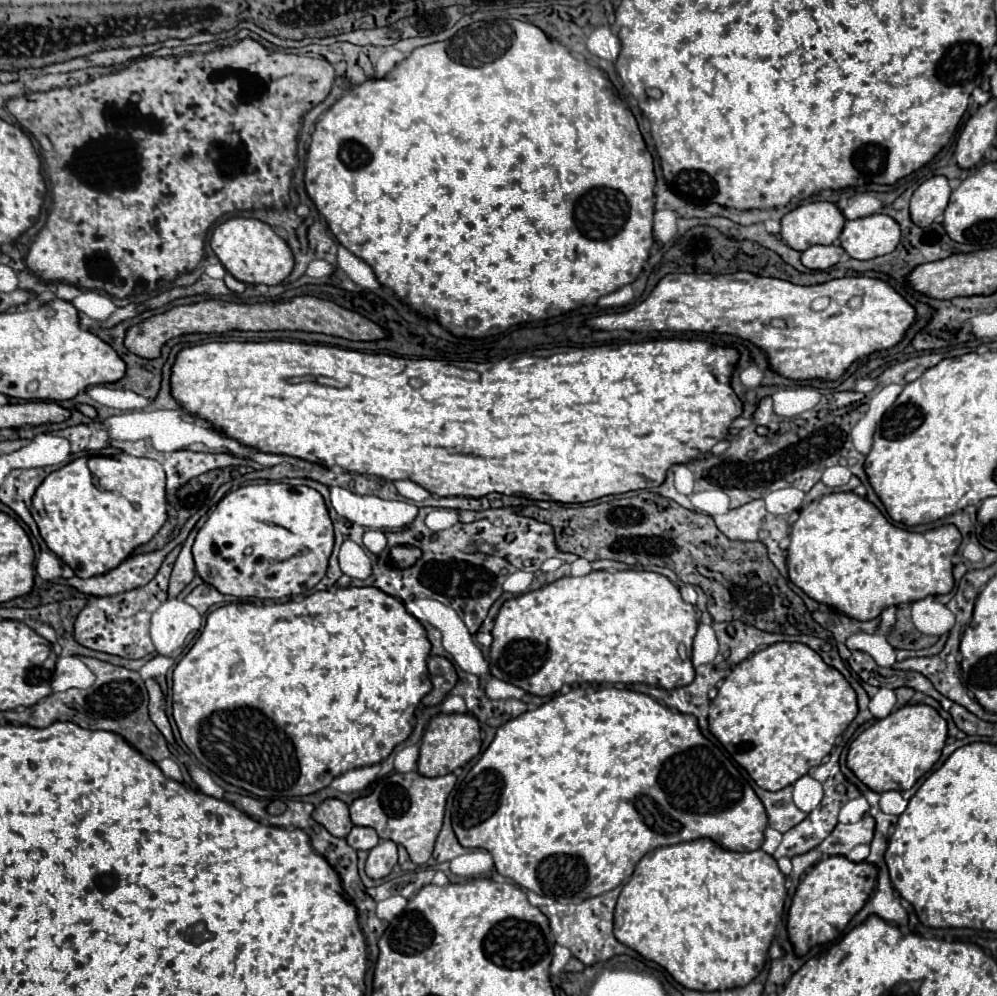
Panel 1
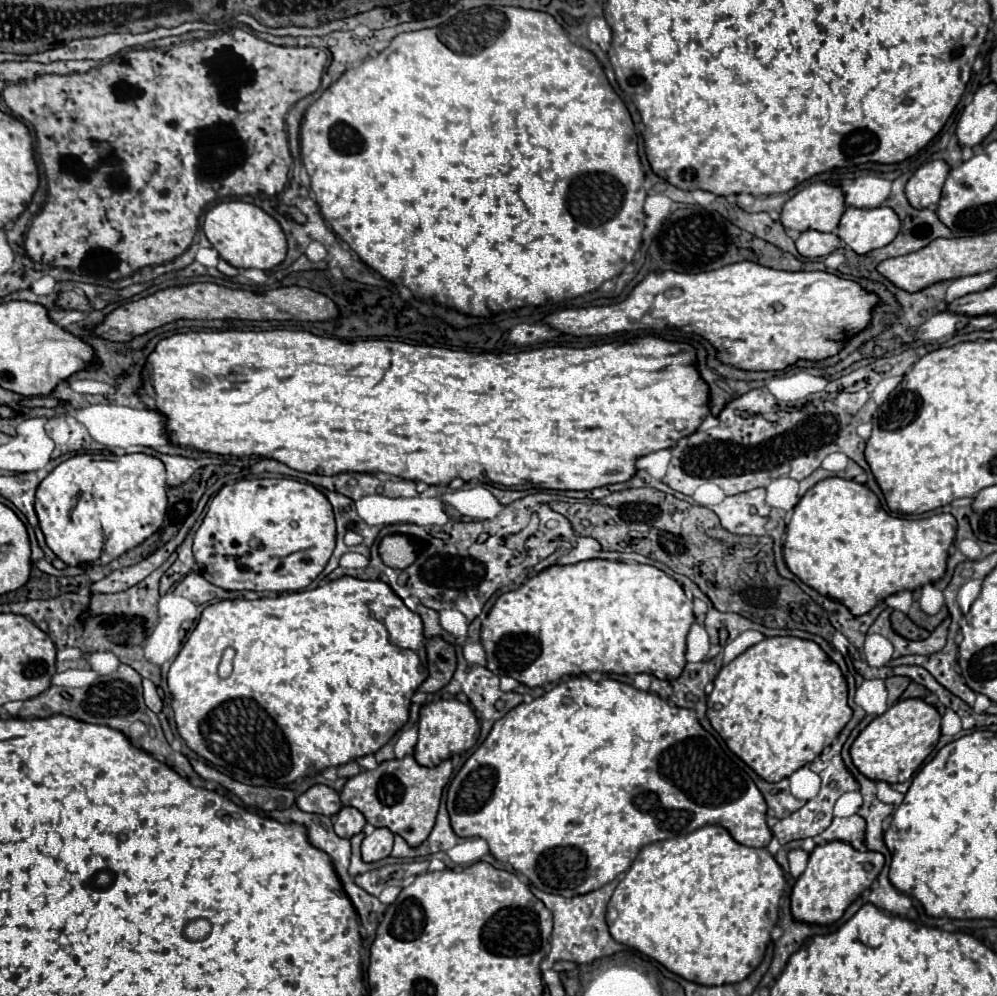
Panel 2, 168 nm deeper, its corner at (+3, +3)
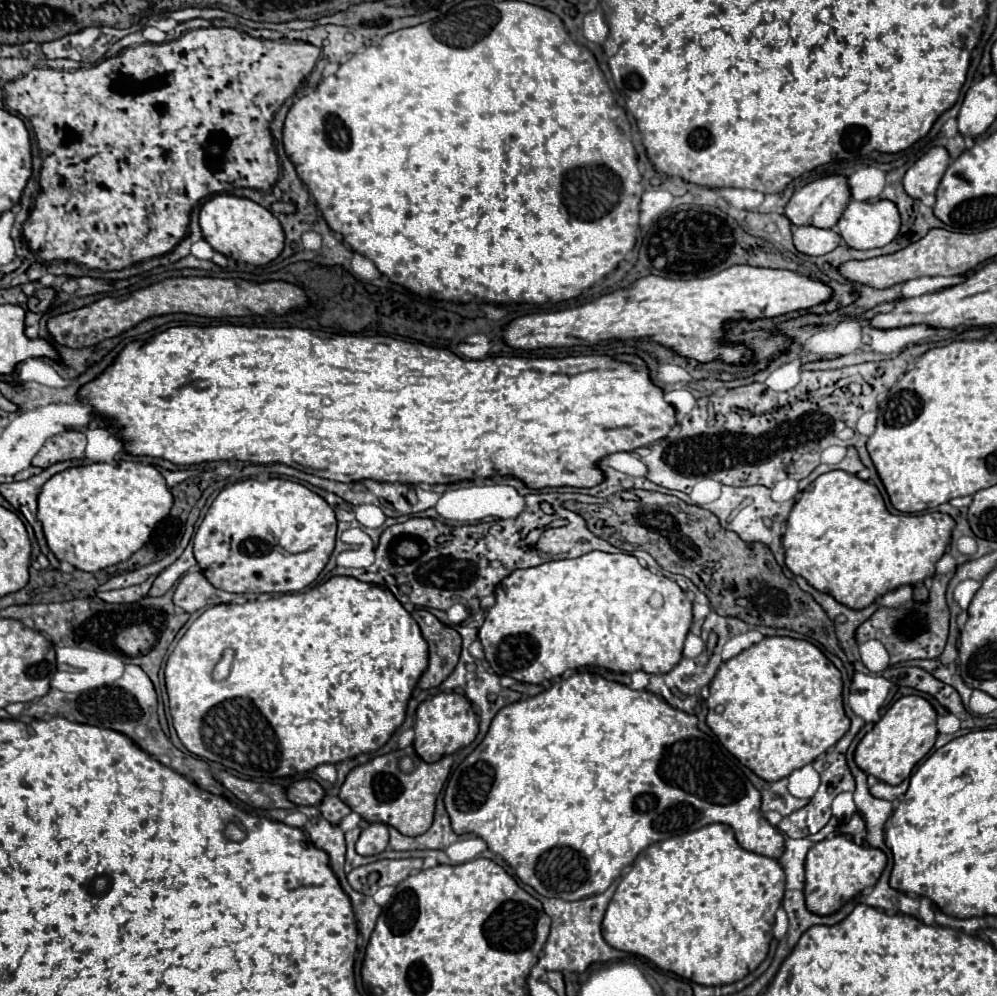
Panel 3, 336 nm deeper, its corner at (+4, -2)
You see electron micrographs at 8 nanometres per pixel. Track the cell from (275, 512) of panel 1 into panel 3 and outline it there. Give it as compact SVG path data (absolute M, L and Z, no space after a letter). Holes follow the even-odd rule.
M246 479L226 487L210 505L194 535L194 557L206 579L228 593L296 593L316 581L336 541L336 517L330 505L308 487L290 479Z

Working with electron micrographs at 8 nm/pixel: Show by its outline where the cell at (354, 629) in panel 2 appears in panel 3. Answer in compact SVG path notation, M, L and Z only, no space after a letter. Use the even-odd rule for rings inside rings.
M332 577L330 581L316 585L304 593L286 593L280 597L272 597L266 601L266 593L258 598L248 600L245 594L240 595L240 601L221 603L206 609L184 633L184 637L176 643L172 655L166 663L166 691L170 713L174 717L174 729L182 741L182 745L196 757L218 763L228 771L234 771L242 779L258 781L258 783L280 783L286 777L294 777L298 773L312 771L322 763L340 763L346 759L354 759L362 753L374 753L392 737L392 733L402 725L406 715L406 703L412 697L412 691L426 671L428 663L428 645L420 633L414 617L400 605L400 601L388 591L372 583L362 583L354 577ZM224 649L234 649L234 661L230 675L224 681L212 679L212 669L222 657Z

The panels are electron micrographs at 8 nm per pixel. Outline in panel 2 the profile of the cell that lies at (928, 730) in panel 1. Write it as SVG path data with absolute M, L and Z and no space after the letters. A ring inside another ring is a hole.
M907 698L893 704L885 714L877 716L853 742L851 758L857 770L869 780L885 780L889 784L909 780L933 752L941 736L941 716L935 706L921 698Z

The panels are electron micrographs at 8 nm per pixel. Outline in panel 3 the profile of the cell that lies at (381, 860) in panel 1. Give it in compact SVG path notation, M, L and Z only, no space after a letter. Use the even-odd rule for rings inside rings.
M372 823L368 825L358 843L356 843L356 851L358 855L364 855L364 857L370 857L370 855L378 855L382 853L384 849L388 847L388 827L382 825L382 823Z

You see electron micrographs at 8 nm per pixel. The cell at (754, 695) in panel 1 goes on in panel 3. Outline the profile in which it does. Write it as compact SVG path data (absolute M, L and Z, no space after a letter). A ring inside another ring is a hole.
M764 637L760 643L752 645L740 655L724 661L710 683L710 697L706 699L706 705L706 723L720 739L720 743L742 765L770 783L784 779L798 767L812 763L850 727L850 719L846 717L842 701L840 671L816 645L792 637Z

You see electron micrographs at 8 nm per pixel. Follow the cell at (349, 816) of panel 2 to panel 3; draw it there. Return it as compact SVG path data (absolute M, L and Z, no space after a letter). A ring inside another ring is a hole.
M330 795L324 797L324 801L320 803L318 809L322 811L324 819L334 825L340 825L340 821L350 813L350 807L346 803L342 803L338 797L330 797Z

